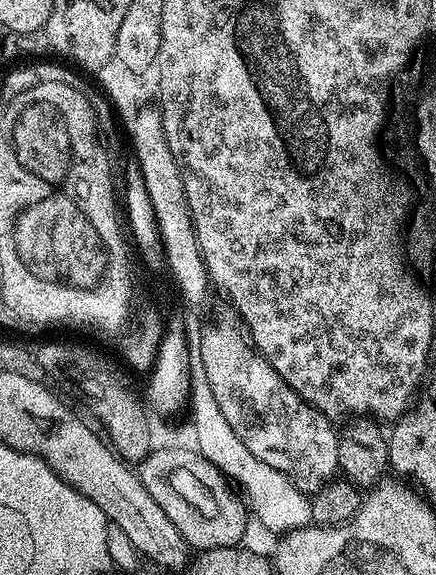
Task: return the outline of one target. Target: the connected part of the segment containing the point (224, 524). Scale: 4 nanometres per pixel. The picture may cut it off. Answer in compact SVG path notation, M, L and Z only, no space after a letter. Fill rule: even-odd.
M181 450L161 452L149 460L151 462L147 462L143 470L145 484L190 549L205 553L215 548L238 546L244 541L247 508L240 497L233 494L233 488L221 470L205 457L199 460L195 454Z

